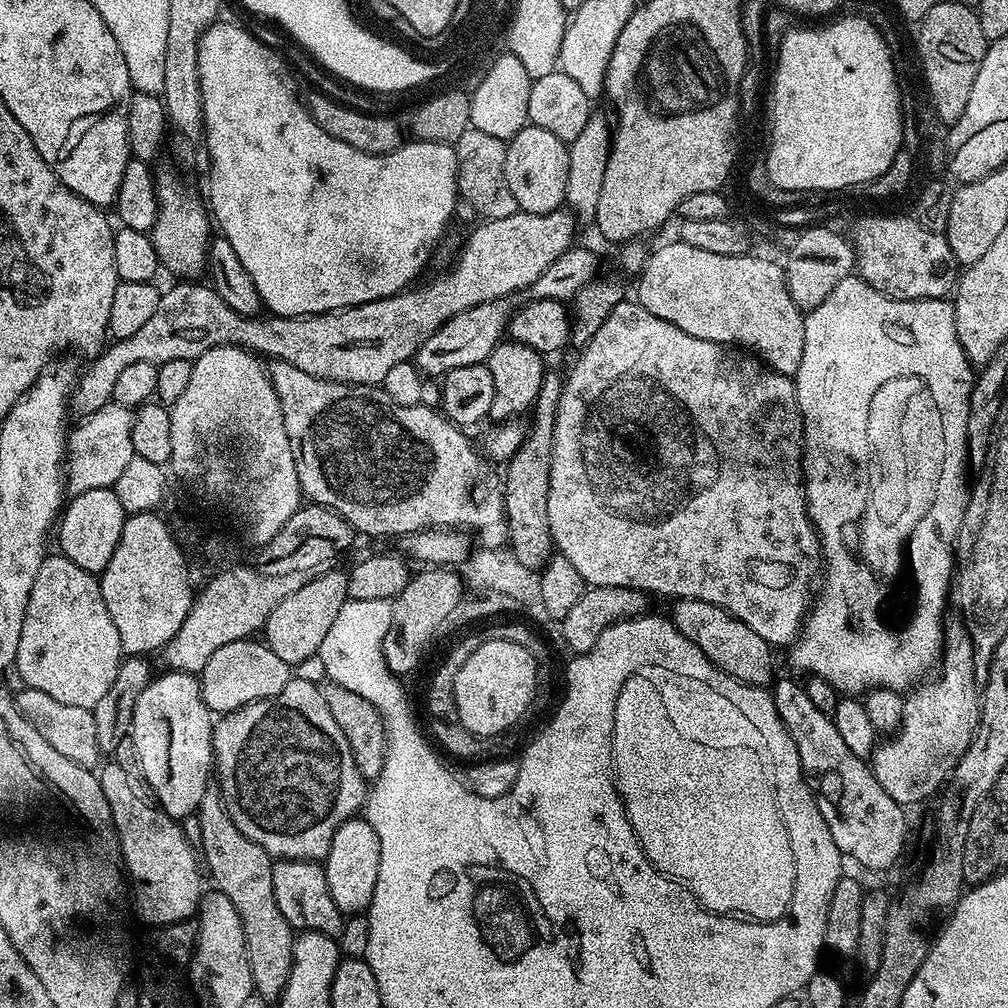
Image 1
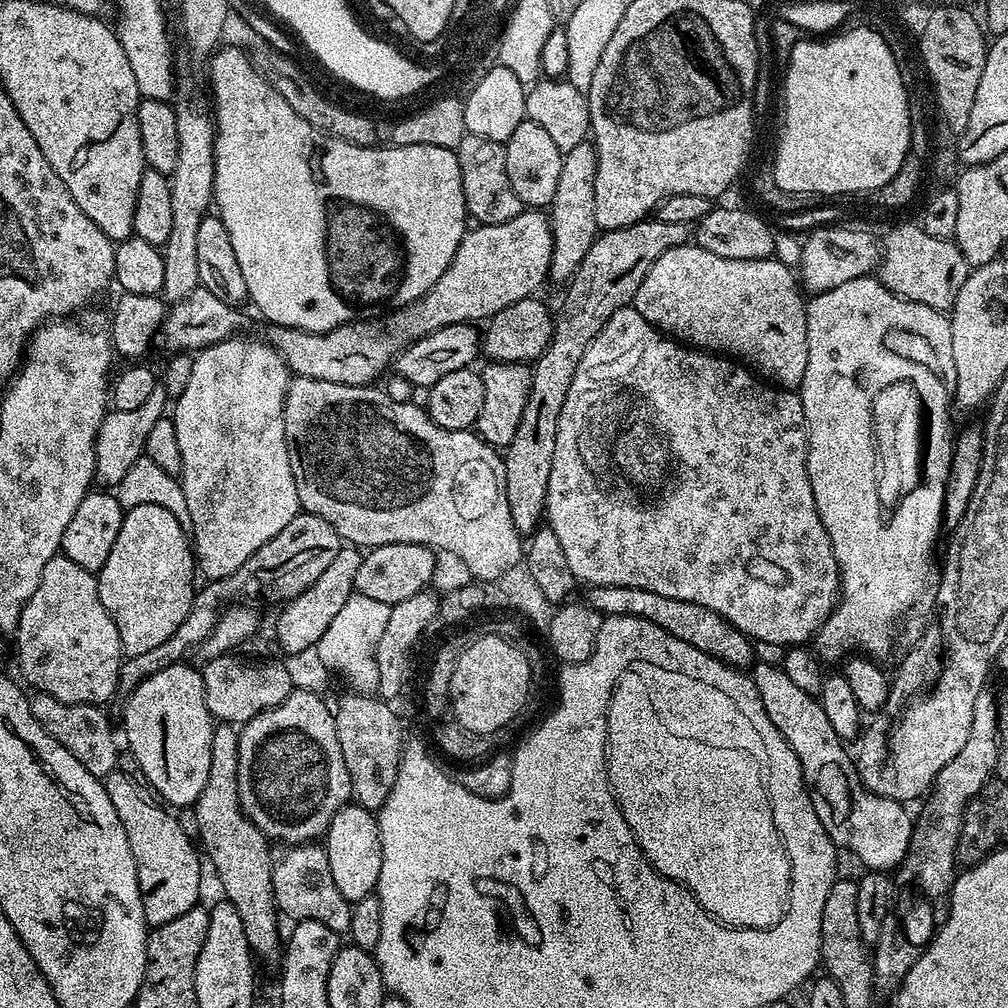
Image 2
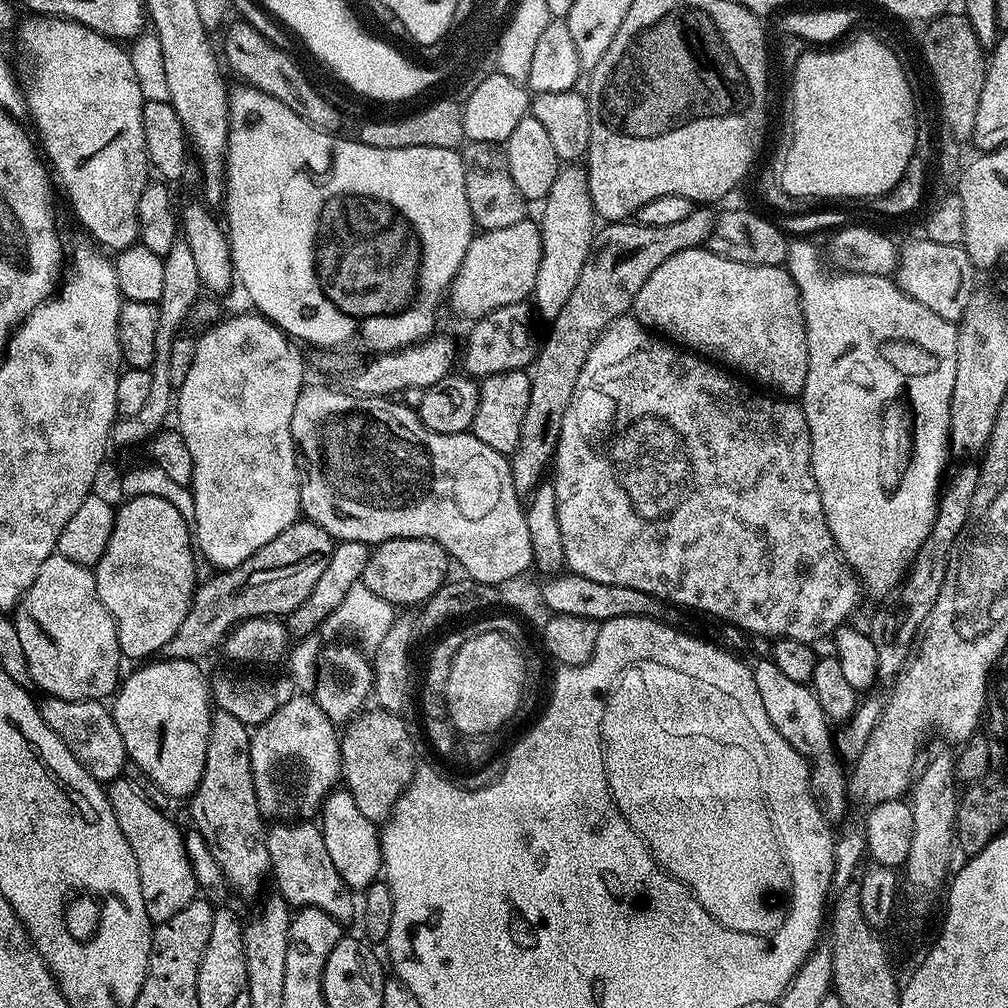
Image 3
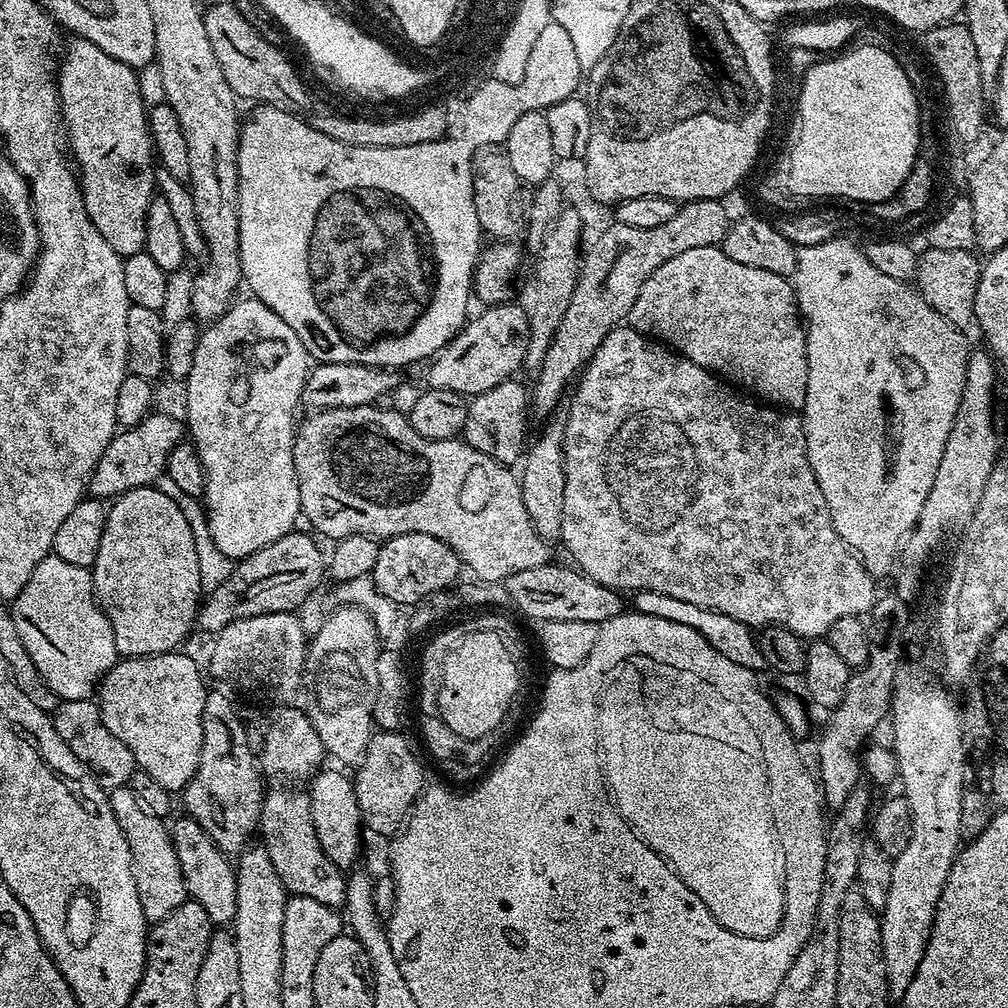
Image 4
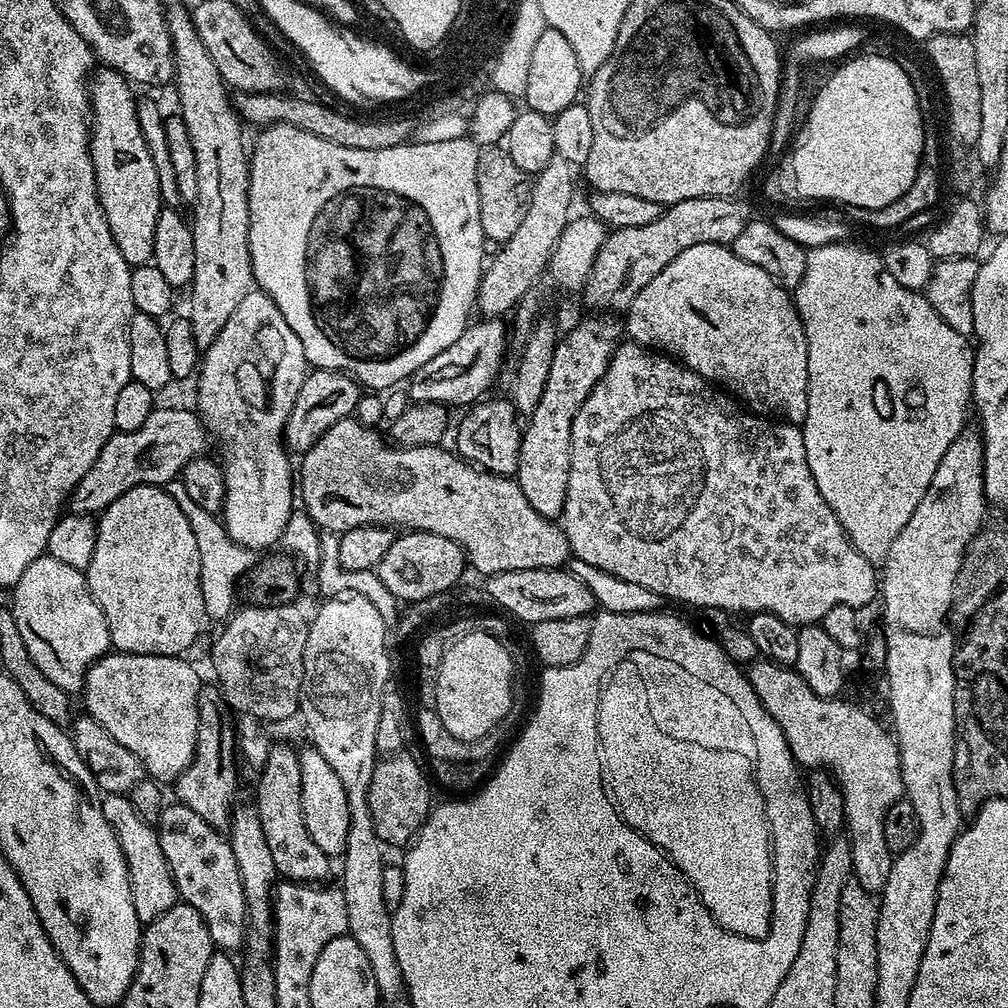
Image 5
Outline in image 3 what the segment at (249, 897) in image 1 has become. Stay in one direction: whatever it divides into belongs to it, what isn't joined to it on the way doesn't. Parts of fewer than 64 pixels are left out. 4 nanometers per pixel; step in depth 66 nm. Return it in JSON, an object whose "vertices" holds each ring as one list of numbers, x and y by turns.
{"vertices":[[213,711,206,766,190,803,195,831,206,838,206,846,210,854,214,854,214,862,220,866,227,887,232,887,240,896,259,897,260,883,270,872,266,846,268,828,256,805,254,778,250,770,251,745,249,725,230,713]]}

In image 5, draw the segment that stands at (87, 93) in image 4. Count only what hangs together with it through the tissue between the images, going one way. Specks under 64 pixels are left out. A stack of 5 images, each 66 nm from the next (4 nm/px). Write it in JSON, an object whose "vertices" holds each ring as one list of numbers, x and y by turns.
{"vertices":[[104,66,99,70,91,73,90,83,88,85,88,98,90,101,90,135,88,138,88,149,92,155,92,165,94,166,94,174,96,175,98,198,100,199,100,205,106,216,106,222,110,226,110,234,114,234,114,242,118,246,118,250,122,250,122,258,126,258,126,262,130,266,146,264,151,261,152,255,154,254,154,226,158,223,158,214,162,207,160,191,158,190,158,170,154,170,154,161,150,158,150,150,146,150,146,138,142,138,142,129,138,127,138,112,136,110,138,96,137,93,132,93,132,91,134,91,133,85,121,72,116,72,113,68]]}

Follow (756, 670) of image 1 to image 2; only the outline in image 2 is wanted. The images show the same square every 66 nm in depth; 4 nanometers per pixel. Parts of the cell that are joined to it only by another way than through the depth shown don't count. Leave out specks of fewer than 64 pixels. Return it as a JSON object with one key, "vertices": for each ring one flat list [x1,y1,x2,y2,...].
{"vertices":[[592,586,587,589,586,603,606,616,637,616,654,622,654,626,662,626,674,638,682,638,682,642,690,642,690,646,718,658,723,664,741,670,753,663,753,641,744,632,740,632,726,618,714,614,714,610,706,610,706,606,698,606,698,602,682,602,678,598,666,598,666,594,654,594,654,590,638,590,630,586]]}

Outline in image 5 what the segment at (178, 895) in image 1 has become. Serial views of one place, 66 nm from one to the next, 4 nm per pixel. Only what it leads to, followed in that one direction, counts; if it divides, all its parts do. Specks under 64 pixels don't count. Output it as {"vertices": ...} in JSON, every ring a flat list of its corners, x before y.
{"vertices":[[105,795,100,805,102,814,106,814,106,822,110,822,118,838,118,846,122,846,122,854,126,858,130,898,134,898,134,914,138,914,141,925,147,926,162,914,166,914,166,910,170,910,178,902,176,883,170,874,166,854,162,854,160,833,140,817,138,810,134,810,134,806,128,801,127,795]]}

